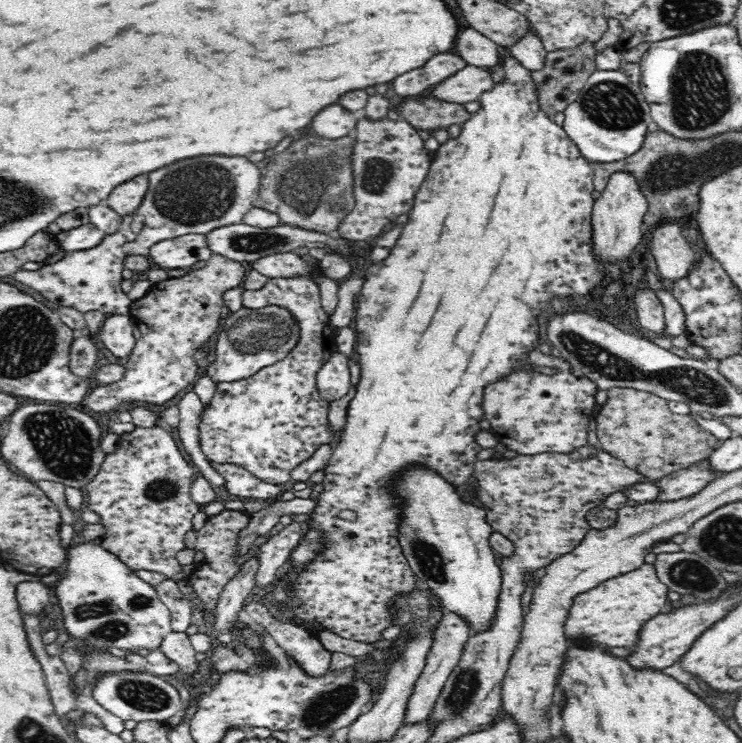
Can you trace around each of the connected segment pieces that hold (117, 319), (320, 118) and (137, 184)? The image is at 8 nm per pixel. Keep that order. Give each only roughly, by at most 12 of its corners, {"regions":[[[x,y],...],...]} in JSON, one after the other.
{"regions":[[[109,315],[100,341],[117,358],[135,346],[129,315]],[[332,104],[314,118],[320,137],[334,140],[353,133],[352,112]],[[148,176],[120,184],[106,204],[122,218],[133,214],[148,190]]]}

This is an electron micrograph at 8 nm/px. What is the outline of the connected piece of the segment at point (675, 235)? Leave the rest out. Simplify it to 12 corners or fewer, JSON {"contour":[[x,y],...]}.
{"contour":[[671,223],[652,238],[657,271],[672,281],[686,276],[696,254]]}

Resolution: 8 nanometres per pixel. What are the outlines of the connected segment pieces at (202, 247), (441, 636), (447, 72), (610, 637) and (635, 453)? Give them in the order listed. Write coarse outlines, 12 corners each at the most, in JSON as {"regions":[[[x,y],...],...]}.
{"regions":[[[191,234],[153,244],[159,268],[186,268],[214,254],[206,235]],[[446,609],[425,668],[406,704],[403,726],[428,719],[472,635]],[[456,52],[436,54],[422,68],[398,76],[398,96],[429,96],[467,62]],[[649,563],[572,600],[571,643],[633,647],[666,606]],[[609,388],[602,449],[647,480],[722,446],[694,417]]]}

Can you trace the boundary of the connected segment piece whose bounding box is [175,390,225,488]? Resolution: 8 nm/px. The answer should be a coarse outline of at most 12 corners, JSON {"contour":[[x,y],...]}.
{"contour":[[194,391],[178,402],[175,436],[212,488],[225,480],[200,446],[204,403]]}

